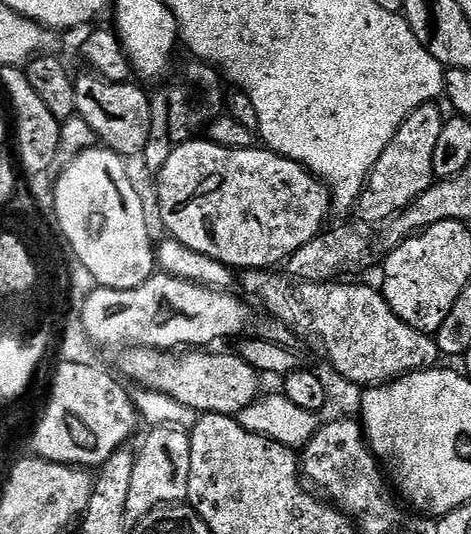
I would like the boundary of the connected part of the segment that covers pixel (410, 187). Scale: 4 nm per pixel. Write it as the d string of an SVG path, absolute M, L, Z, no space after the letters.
M436 102L419 105L419 109L408 115L403 125L399 125L399 133L395 133L391 145L383 149L383 157L375 161L369 174L367 189L358 197L355 208L355 215L362 219L358 219L362 224L384 224L403 209L407 209L407 205L411 205L425 190L433 186L435 180L431 160L439 142L439 132L446 121L446 116L441 115L437 106Z

